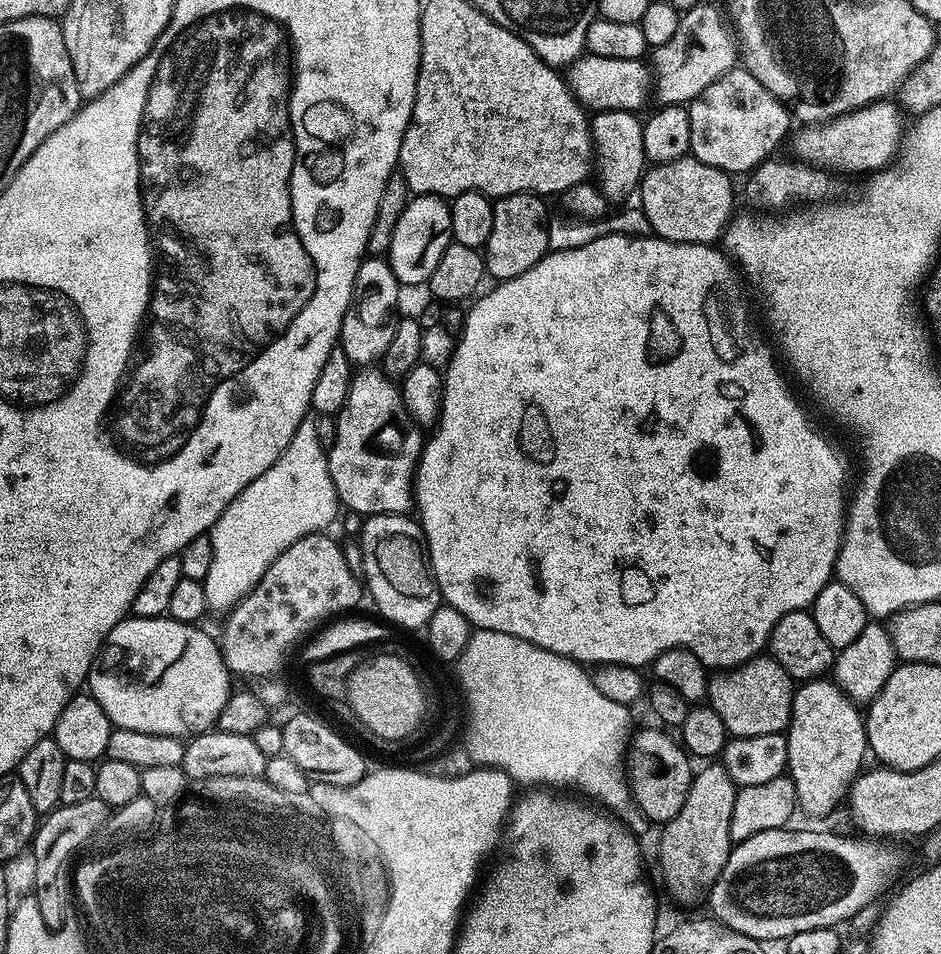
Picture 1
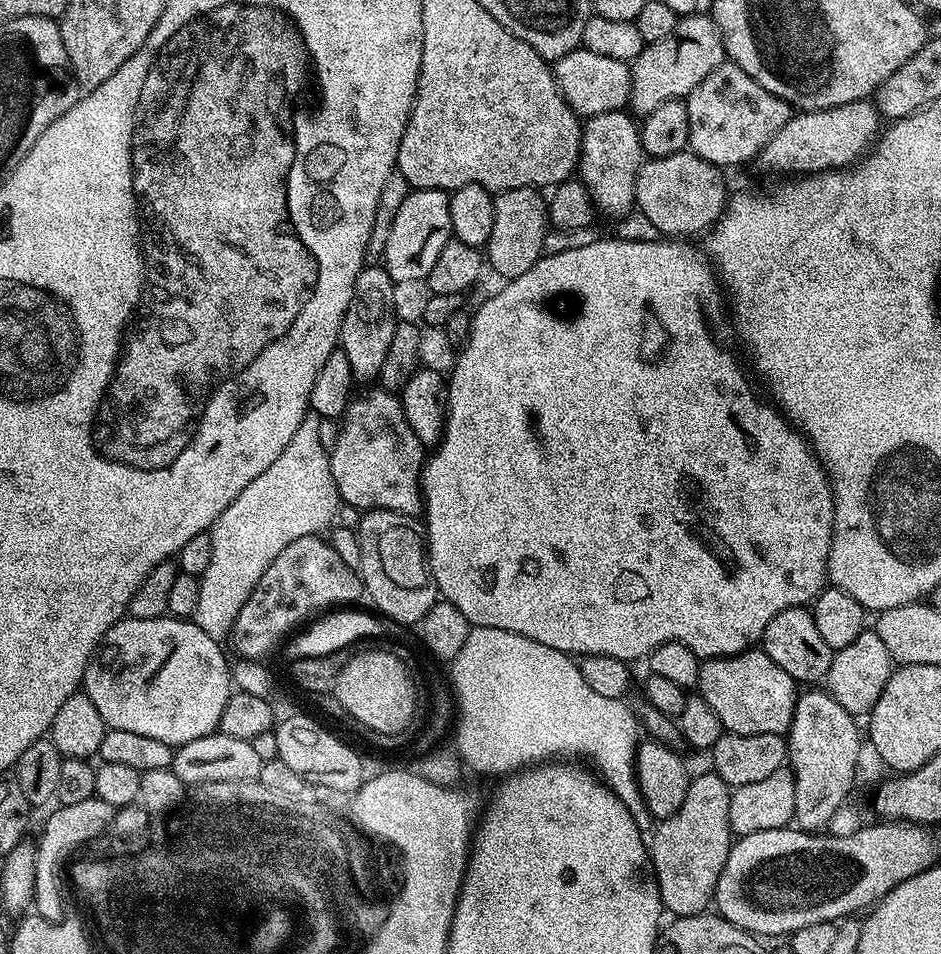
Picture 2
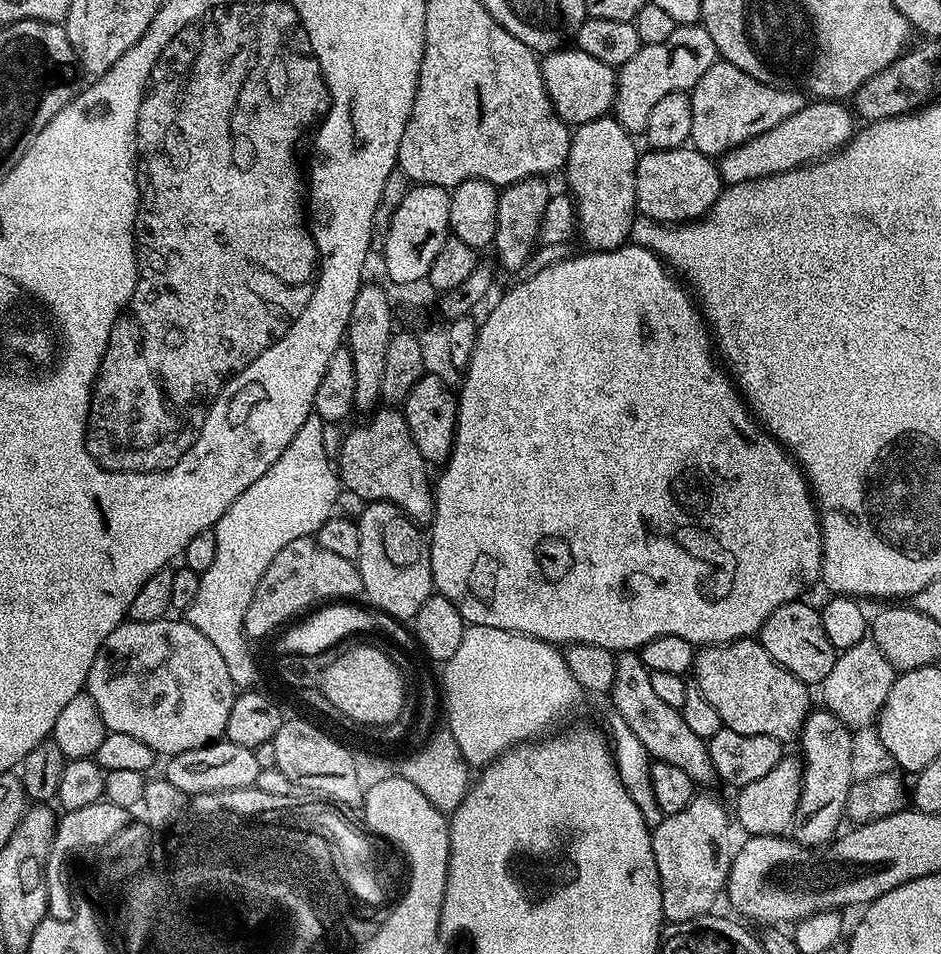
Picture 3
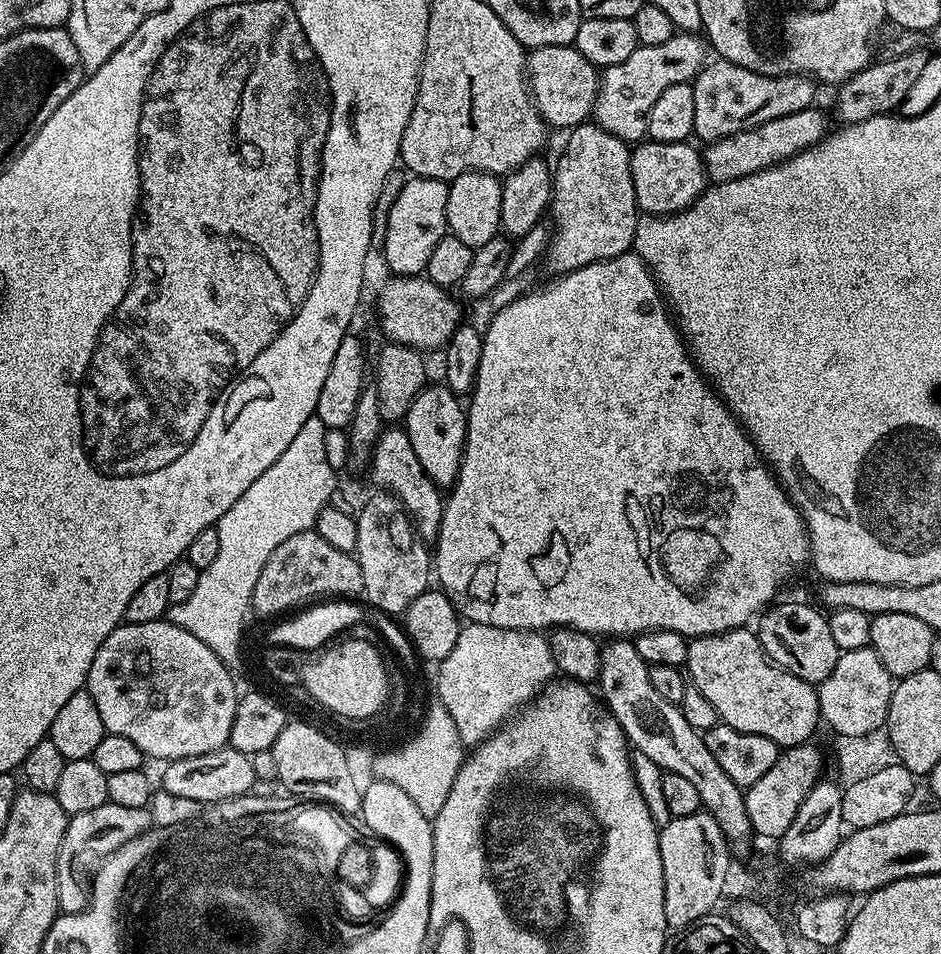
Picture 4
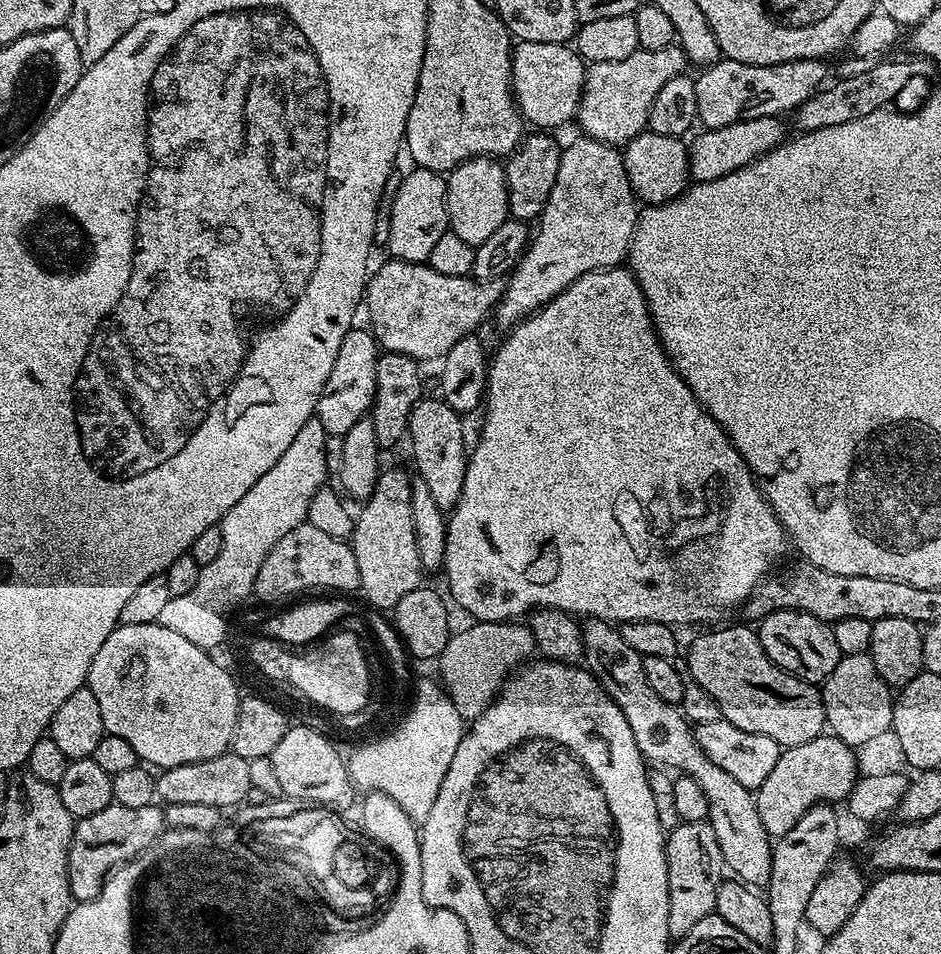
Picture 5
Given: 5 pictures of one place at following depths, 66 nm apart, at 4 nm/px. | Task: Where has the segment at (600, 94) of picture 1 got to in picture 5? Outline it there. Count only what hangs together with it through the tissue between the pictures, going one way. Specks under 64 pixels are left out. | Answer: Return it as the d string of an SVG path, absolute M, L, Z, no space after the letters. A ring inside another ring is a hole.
M519 41L512 50L512 95L521 117L536 130L556 130L552 128L560 128L571 120L573 123L577 119L584 93L585 71L586 62L576 53L575 47L567 43Z

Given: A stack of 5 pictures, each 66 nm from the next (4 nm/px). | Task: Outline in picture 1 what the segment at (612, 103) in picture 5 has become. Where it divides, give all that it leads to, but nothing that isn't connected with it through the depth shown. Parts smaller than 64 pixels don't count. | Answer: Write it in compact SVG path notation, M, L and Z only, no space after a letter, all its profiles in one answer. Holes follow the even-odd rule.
M697 2L687 9L678 22L678 31L670 37L670 42L658 46L651 53L654 67L654 86L664 104L687 105L710 82L722 78L738 64L738 40L724 25L724 16L712 4Z

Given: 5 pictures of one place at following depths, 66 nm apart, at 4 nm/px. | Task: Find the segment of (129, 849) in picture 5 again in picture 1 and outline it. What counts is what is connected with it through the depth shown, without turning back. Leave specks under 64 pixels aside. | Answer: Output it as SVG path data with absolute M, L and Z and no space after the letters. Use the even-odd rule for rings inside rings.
M90 799L86 802L74 802L73 804L60 804L53 812L47 813L39 821L36 834L32 837L30 845L31 859L36 862L36 886L34 889L34 903L42 914L42 922L50 929L57 929L64 922L66 904L64 908L64 896L56 883L60 880L60 867L72 856L72 851L83 840L92 836L92 831L105 823L110 809L98 799Z

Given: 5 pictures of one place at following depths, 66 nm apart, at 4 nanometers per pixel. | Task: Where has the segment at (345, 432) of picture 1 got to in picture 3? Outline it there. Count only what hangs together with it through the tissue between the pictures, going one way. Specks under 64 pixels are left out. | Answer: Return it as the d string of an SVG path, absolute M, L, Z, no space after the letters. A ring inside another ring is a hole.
M380 406L367 417L365 424L360 424L344 440L338 456L338 475L343 487L352 492L360 488L360 480L368 484L369 501L385 500L398 506L417 525L428 526L436 509L434 480L428 471L430 465L418 454L410 426L406 426L403 411L392 406Z

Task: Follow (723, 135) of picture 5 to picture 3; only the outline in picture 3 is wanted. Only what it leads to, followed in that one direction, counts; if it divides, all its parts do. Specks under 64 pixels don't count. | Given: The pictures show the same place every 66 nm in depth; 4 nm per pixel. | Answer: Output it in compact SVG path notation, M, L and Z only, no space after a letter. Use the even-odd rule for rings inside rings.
M816 100L805 103L798 114L790 114L786 122L778 122L778 126L770 126L766 134L758 134L758 138L750 138L746 143L731 148L719 157L718 167L721 181L725 185L741 184L758 178L766 178L774 174L782 174L786 170L801 168L803 164L814 164L825 160L840 151L854 135L852 120L854 112L847 103L835 100Z

